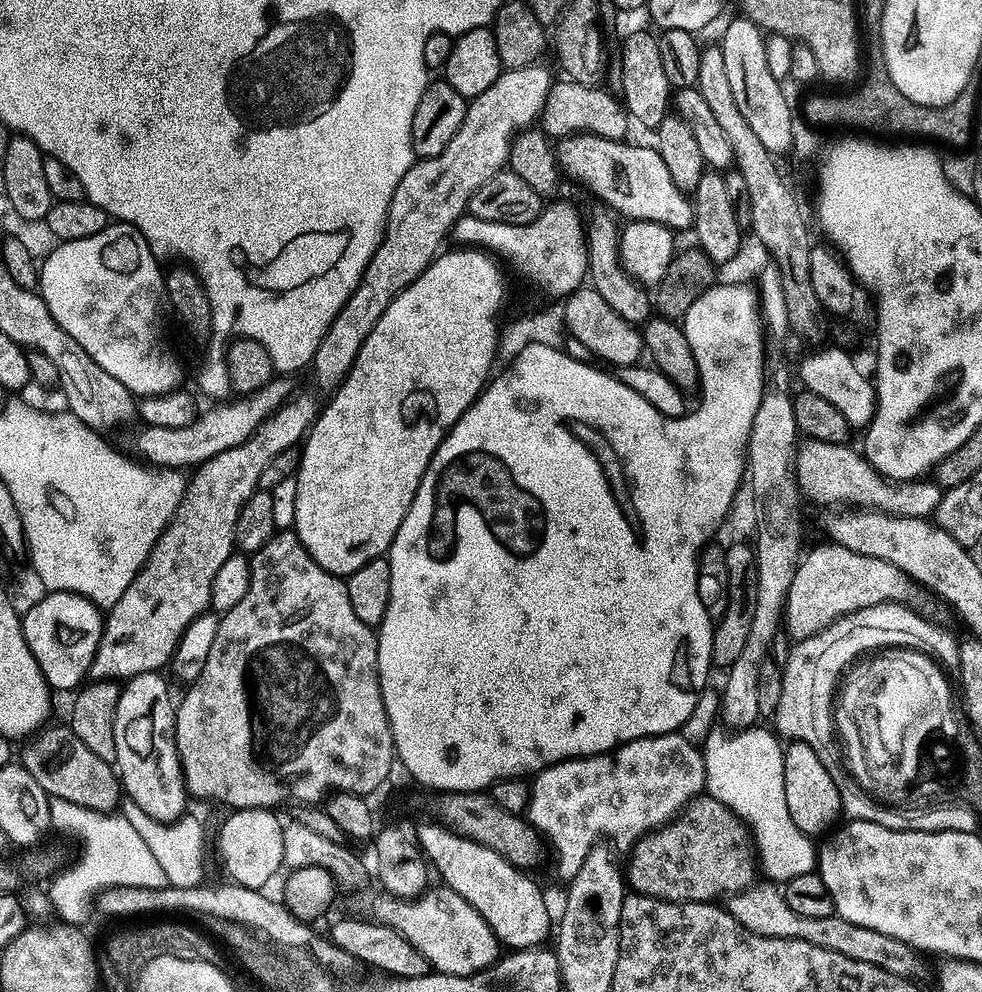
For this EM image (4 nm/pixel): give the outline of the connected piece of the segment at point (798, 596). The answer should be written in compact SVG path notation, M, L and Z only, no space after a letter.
M835 542L827 543L821 546L820 552L814 553L812 557L809 555L803 561L788 595L786 632L789 632L796 642L814 639L845 616L875 609L878 601L875 590L868 588L872 584L868 576L880 576L884 586L888 586L897 575L893 564L857 552L849 552L847 548Z

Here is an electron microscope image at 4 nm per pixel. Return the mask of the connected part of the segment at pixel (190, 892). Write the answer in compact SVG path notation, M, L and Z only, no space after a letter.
M224 882L221 888L208 888L201 886L194 889L176 889L171 886L163 888L109 888L108 891L100 893L98 903L100 903L100 912L104 916L154 916L156 918L159 912L193 912L196 916L209 916L215 922L227 922L230 924L242 924L246 928L251 928L253 932L269 941L275 942L281 949L288 948L308 948L312 944L313 930L307 923L301 923L285 908L283 903L271 900L264 896L263 891L255 888L243 888L240 884Z

